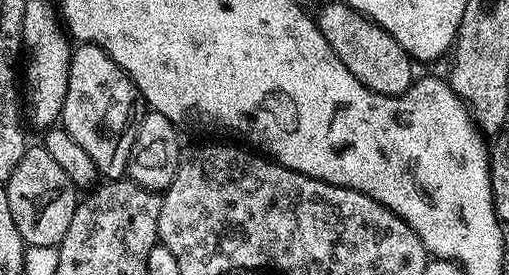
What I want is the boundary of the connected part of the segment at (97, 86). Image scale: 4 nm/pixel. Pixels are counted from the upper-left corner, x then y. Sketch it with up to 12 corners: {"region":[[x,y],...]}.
{"region":[[105,50],[71,51],[60,124],[99,177],[127,175],[143,112]]}

